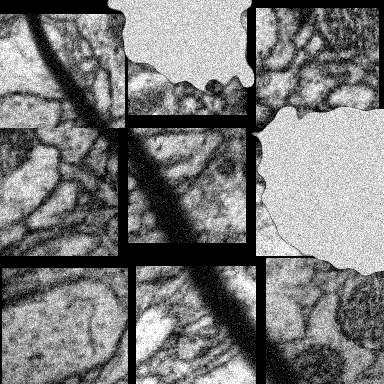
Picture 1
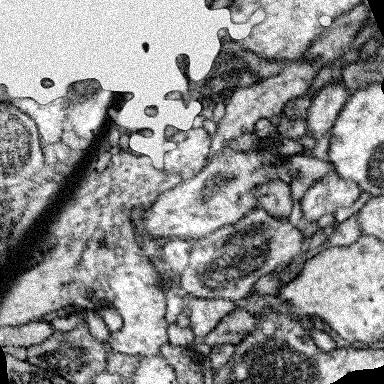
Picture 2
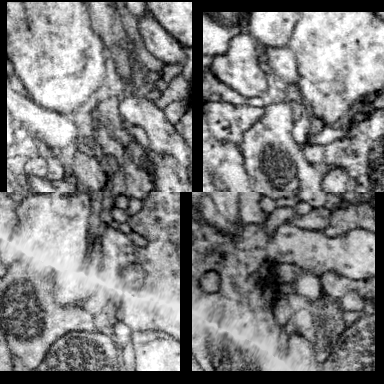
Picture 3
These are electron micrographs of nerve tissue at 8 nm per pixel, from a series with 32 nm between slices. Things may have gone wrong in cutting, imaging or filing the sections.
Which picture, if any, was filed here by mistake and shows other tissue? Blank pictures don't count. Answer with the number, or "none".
none

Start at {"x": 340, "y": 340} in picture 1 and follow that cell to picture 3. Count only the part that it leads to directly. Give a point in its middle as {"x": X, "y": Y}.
{"x": 23, "y": 302}

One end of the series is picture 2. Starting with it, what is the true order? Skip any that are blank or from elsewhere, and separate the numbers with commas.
2, 3, 1

